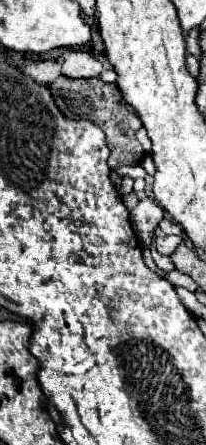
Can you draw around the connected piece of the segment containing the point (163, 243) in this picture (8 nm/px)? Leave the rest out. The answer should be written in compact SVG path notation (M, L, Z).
M160 235L156 237L156 251L160 255L172 255L180 243L182 243L182 237L178 235Z

